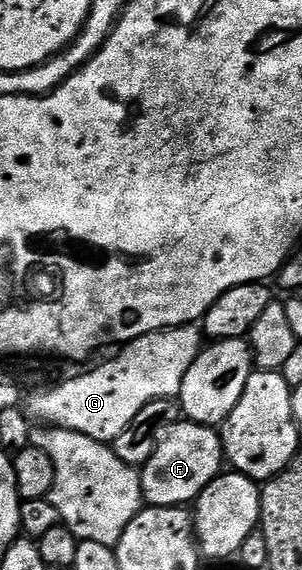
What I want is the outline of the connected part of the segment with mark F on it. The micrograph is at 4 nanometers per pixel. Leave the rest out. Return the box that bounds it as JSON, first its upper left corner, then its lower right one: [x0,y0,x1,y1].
[141,420,225,506]

